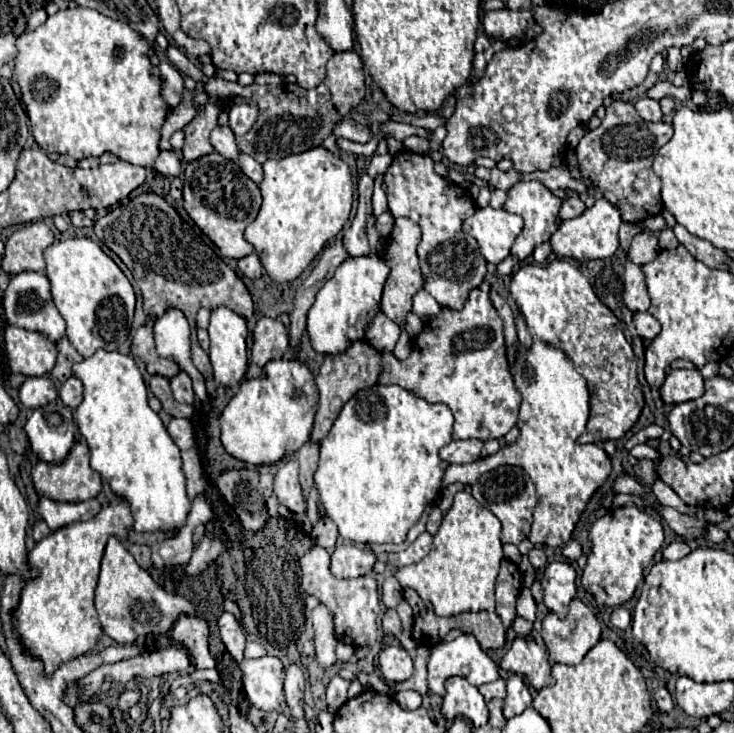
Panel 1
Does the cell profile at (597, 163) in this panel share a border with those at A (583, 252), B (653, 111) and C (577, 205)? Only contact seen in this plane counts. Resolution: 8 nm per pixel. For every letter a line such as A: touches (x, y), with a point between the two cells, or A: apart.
A: touches (614, 202)
B: touches (642, 117)
C: apart

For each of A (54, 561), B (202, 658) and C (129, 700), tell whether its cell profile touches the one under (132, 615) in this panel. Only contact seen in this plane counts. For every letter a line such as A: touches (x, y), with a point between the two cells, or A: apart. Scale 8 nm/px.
A: touches (98, 579)
B: touches (178, 616)
C: apart

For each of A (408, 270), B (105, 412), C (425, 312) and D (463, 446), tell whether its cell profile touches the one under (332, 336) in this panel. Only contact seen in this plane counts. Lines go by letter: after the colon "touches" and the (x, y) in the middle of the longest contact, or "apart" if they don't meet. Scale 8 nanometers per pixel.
A: touches (385, 281)
B: apart
C: apart
D: apart

